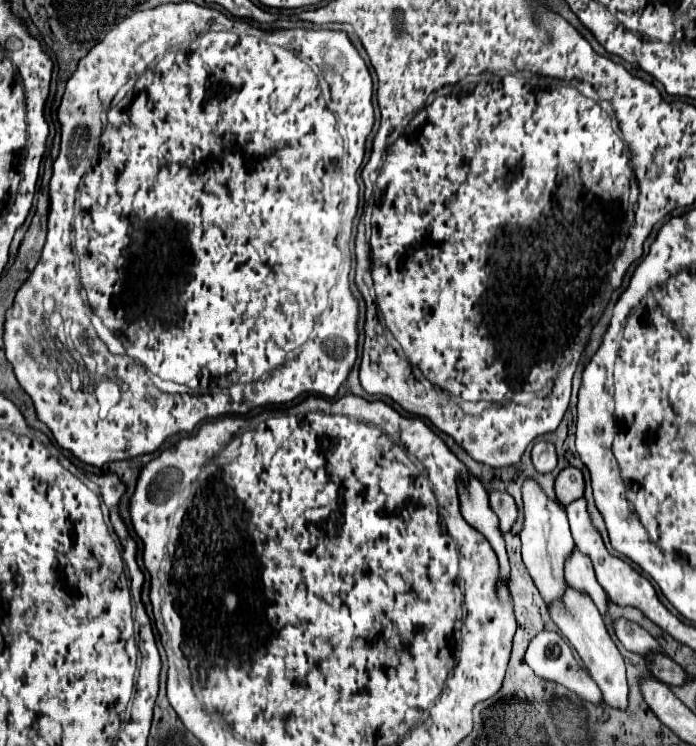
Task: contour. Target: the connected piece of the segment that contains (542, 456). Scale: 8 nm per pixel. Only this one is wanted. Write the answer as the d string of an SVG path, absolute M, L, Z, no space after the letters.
M539 441L535 443L533 451L531 451L531 459L533 459L533 465L539 473L549 473L557 467L557 451L555 451L555 445L549 443L549 441Z

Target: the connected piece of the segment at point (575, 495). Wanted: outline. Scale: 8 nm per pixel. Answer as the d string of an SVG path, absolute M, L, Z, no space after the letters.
M567 467L557 475L555 495L563 507L567 507L575 499L581 499L583 493L585 493L585 483L583 483L583 475L579 469Z

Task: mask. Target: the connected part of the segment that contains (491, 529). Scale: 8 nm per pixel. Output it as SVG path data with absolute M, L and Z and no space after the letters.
M469 475L467 483L459 481L459 501L461 501L461 515L467 519L467 523L477 529L493 547L499 559L499 577L501 581L509 581L509 561L505 553L505 541L501 535L501 529L497 529L497 515L493 515L493 509L489 507L487 491L483 489L481 481L473 475Z

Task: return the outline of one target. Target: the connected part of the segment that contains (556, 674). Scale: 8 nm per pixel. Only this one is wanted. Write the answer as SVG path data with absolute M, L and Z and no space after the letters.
M539 633L537 637L531 639L529 643L529 649L525 653L525 663L543 679L547 681L555 681L559 685L565 685L567 689L571 691L577 691L579 697L583 697L585 701L591 701L591 703L601 703L603 697L601 697L601 691L597 687L597 683L587 675L585 669L581 669L577 665L577 661L573 659L573 653L569 649L569 645L565 643L565 639L559 635L559 633Z

